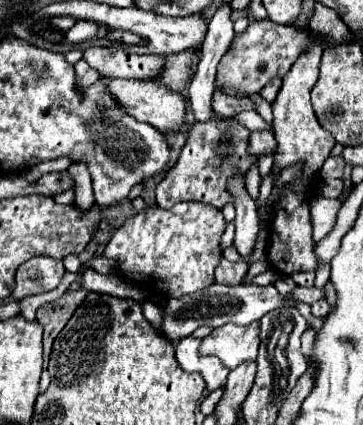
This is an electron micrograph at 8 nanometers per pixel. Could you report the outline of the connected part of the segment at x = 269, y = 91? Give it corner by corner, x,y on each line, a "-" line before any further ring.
277,77
272,79
266,86
259,92
261,97
265,99
269,104
272,104
275,100
277,93
282,85
282,79

